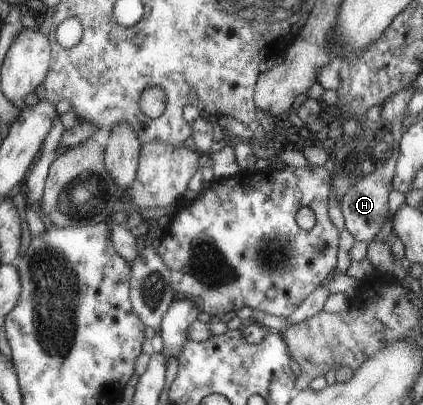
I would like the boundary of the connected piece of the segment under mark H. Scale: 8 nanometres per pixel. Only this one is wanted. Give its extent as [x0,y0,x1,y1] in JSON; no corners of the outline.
[340,145,397,242]

